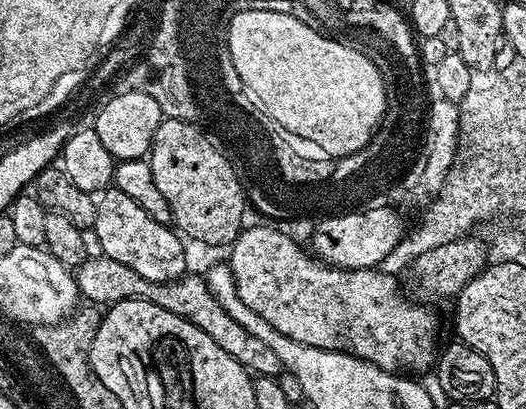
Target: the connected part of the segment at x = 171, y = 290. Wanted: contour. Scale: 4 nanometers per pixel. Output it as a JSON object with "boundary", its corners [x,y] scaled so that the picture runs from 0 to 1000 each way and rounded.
{"boundary":[[[200,628],[167,631],[141,660],[154,731],[192,753],[215,748],[232,733],[285,733],[300,743],[300,753],[316,753],[316,763],[331,763],[331,773],[346,773],[346,782],[361,782],[361,792],[384,802],[384,812],[392,812],[392,822],[399,822],[399,831],[407,831],[407,841],[414,841],[422,861],[437,861],[437,870],[445,870],[452,890],[460,890],[464,902],[481,917],[532,914],[536,897],[529,868],[500,831],[490,831],[481,817],[468,812],[468,802],[460,802],[460,792],[452,792],[452,782],[445,782],[422,753],[422,743],[414,743],[407,714],[399,714],[394,677],[380,672],[378,680],[365,667],[352,667],[350,677],[321,689],[295,689],[278,685],[278,675],[262,675],[255,655],[240,655],[240,645],[224,645],[224,636]]]}

